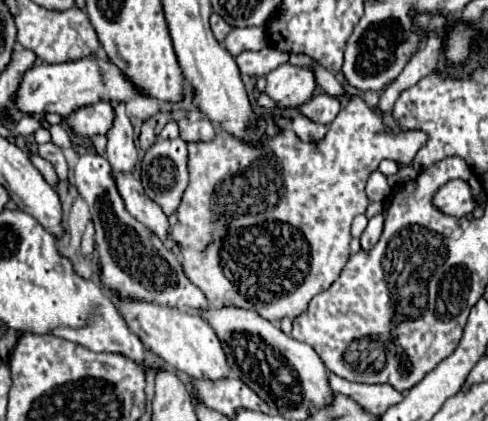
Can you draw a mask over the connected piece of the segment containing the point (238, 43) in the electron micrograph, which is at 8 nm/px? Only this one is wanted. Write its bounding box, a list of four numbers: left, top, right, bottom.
[224,28,266,56]

